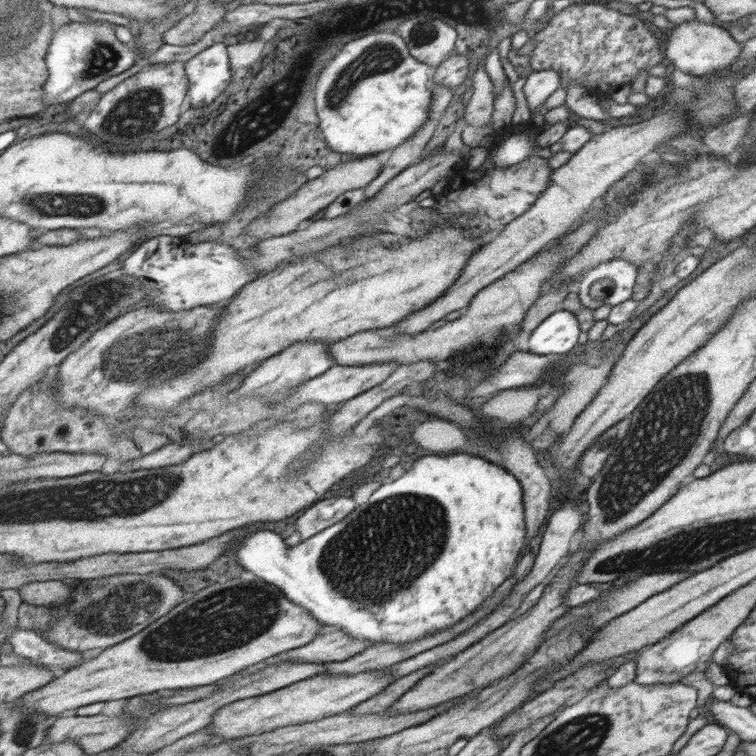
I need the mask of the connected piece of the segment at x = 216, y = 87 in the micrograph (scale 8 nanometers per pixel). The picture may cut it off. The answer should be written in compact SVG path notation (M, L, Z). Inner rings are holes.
M213 43L200 50L186 62L187 78L190 79L189 104L205 106L217 98L231 82L227 64L227 52L223 43Z

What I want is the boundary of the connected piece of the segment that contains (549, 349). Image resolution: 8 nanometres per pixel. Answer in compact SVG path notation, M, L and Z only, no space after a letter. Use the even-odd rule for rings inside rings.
M554 311L529 335L528 351L537 355L561 355L577 345L580 326L576 316L569 311Z

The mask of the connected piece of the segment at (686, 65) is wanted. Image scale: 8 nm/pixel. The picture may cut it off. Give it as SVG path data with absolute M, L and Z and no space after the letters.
M696 19L688 20L673 25L673 29L668 31L669 36L665 47L667 63L673 64L677 70L691 76L704 76L714 70L722 70L726 66L730 66L741 52L742 44L735 42L727 29L715 24L707 25Z

